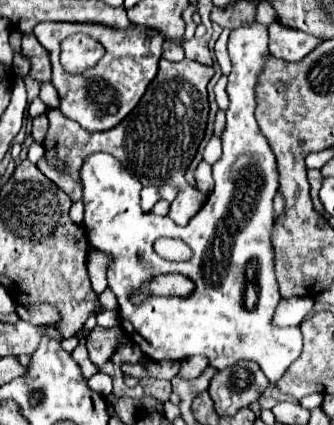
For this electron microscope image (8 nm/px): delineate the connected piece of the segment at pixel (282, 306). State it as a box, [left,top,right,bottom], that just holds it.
[273,297,315,327]

